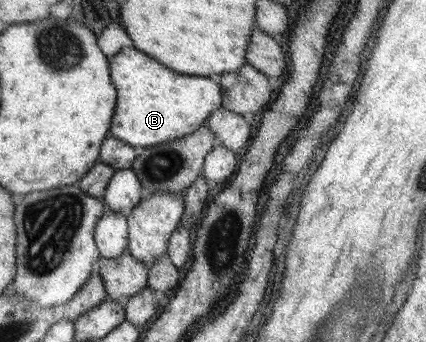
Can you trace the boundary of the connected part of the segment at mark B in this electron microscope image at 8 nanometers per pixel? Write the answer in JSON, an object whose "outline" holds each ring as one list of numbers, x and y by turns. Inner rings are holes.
{"outline":[[123,47,108,61,116,90,111,134,129,146,153,146,183,138,195,132,212,112,222,107,221,85,208,77,180,74,135,48]]}

